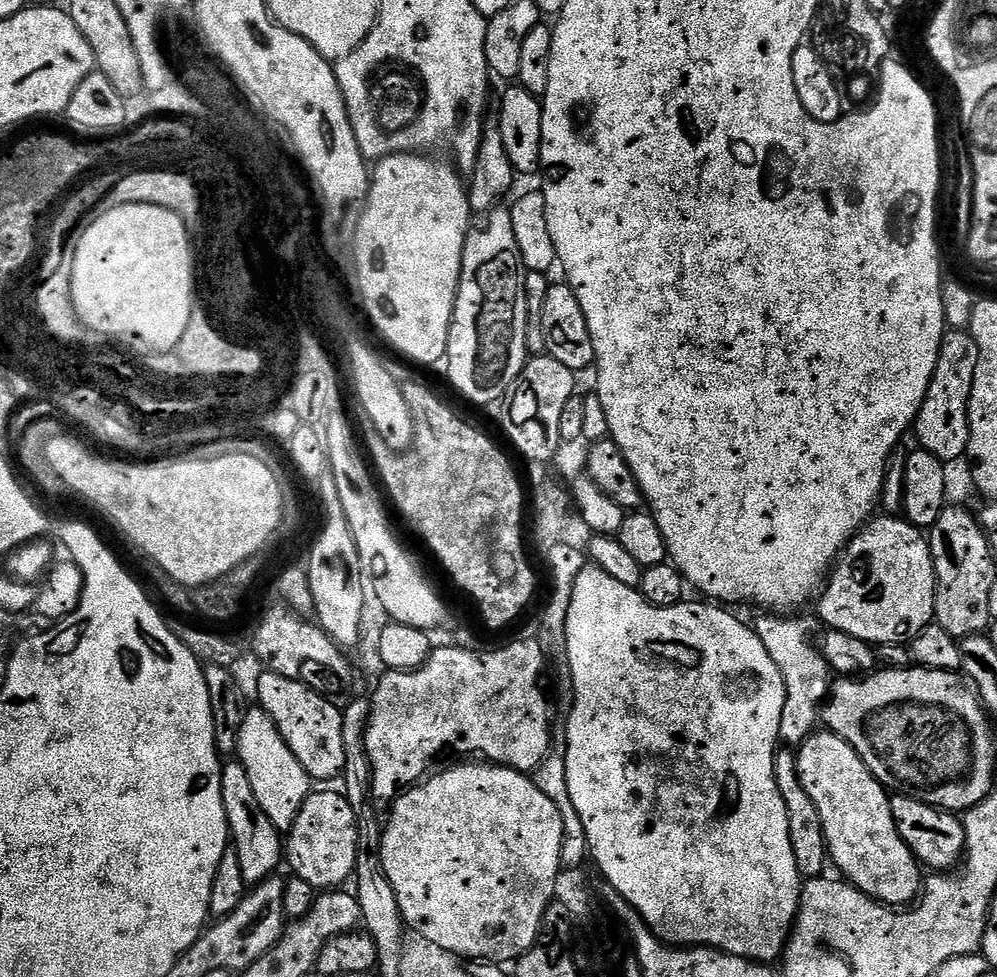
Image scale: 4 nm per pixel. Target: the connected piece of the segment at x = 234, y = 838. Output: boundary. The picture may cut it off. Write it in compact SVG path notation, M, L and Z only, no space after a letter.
M238 760L227 761L221 767L220 777L222 778L223 809L227 812L232 846L242 869L243 880L249 886L255 886L267 880L278 870L276 868L279 862L281 864L284 856L282 836L259 805L258 798L251 789L250 778L247 777L245 768Z

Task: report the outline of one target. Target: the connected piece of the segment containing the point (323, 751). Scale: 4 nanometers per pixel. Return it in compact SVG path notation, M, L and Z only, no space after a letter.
M271 670L261 673L256 680L259 707L274 722L278 734L282 734L282 742L290 746L290 754L298 758L309 780L319 782L332 780L335 776L337 779L343 773L346 762L345 743L342 740L343 711L301 680L286 678Z

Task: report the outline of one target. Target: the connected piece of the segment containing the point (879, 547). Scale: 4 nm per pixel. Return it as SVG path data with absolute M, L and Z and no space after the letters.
M896 514L869 519L849 539L819 600L819 619L824 619L831 631L862 638L873 646L911 641L936 615L936 571L928 536Z

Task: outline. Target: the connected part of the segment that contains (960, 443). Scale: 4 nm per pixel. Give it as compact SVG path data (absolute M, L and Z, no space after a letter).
M948 330L942 338L938 362L926 398L916 416L914 433L916 444L934 454L940 460L951 462L968 451L970 442L970 422L968 421L968 403L974 386L974 370L978 366L978 346L971 331Z

